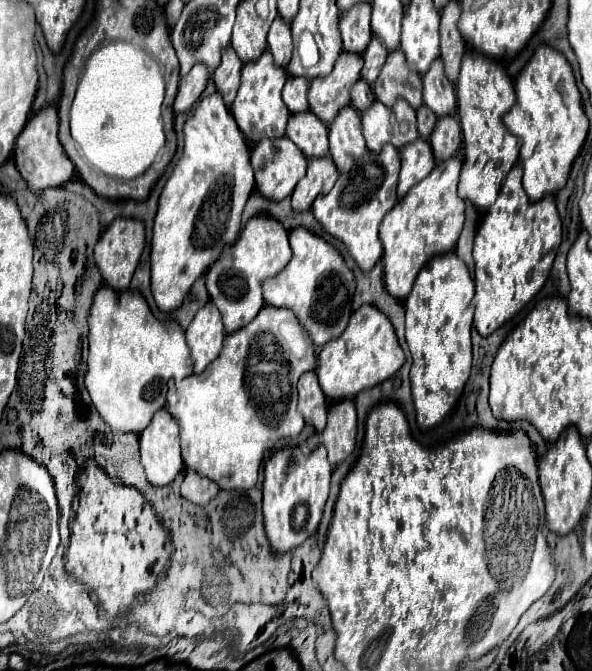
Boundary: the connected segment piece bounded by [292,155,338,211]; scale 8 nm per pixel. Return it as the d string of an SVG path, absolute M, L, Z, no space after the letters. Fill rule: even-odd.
M312 157L308 159L308 171L298 181L292 193L292 209L306 211L312 207L318 195L326 195L338 179L338 169L332 165L332 157Z

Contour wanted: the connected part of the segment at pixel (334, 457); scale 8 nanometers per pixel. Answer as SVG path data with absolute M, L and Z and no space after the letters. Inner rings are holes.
M344 399L330 407L326 429L320 433L322 445L328 449L330 465L342 463L356 445L356 409L354 401Z

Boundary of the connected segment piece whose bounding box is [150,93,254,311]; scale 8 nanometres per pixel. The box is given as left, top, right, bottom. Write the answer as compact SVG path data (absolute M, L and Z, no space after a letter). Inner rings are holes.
M212 93L204 97L184 125L184 151L176 169L166 181L166 187L160 195L158 213L154 219L152 255L150 255L152 295L162 311L176 309L190 291L192 283L218 259L218 255L226 245L236 241L240 233L240 217L244 203L254 189L254 175L248 159L250 159L250 151L244 141L244 135L240 133L220 93Z

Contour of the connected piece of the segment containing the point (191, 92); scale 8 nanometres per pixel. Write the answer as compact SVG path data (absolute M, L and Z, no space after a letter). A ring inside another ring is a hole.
M196 63L188 75L184 75L180 79L180 89L178 89L178 97L174 101L174 111L182 113L188 111L204 93L208 81L210 81L210 67L206 67L204 63Z

